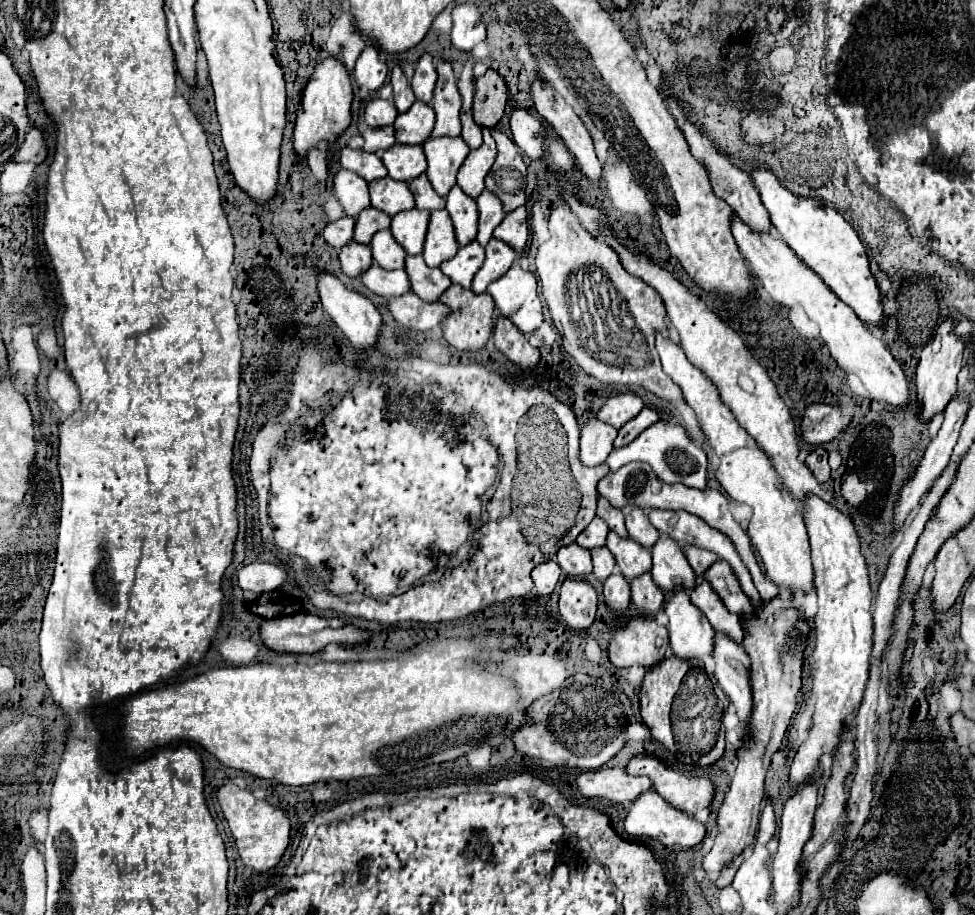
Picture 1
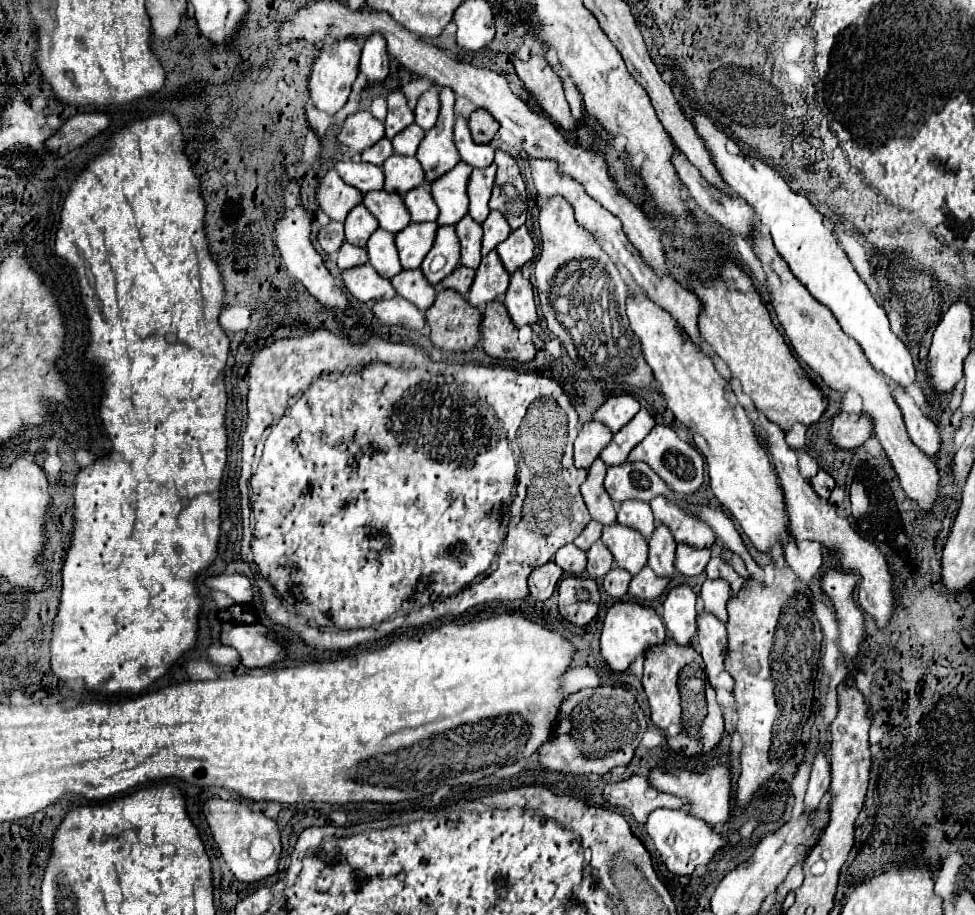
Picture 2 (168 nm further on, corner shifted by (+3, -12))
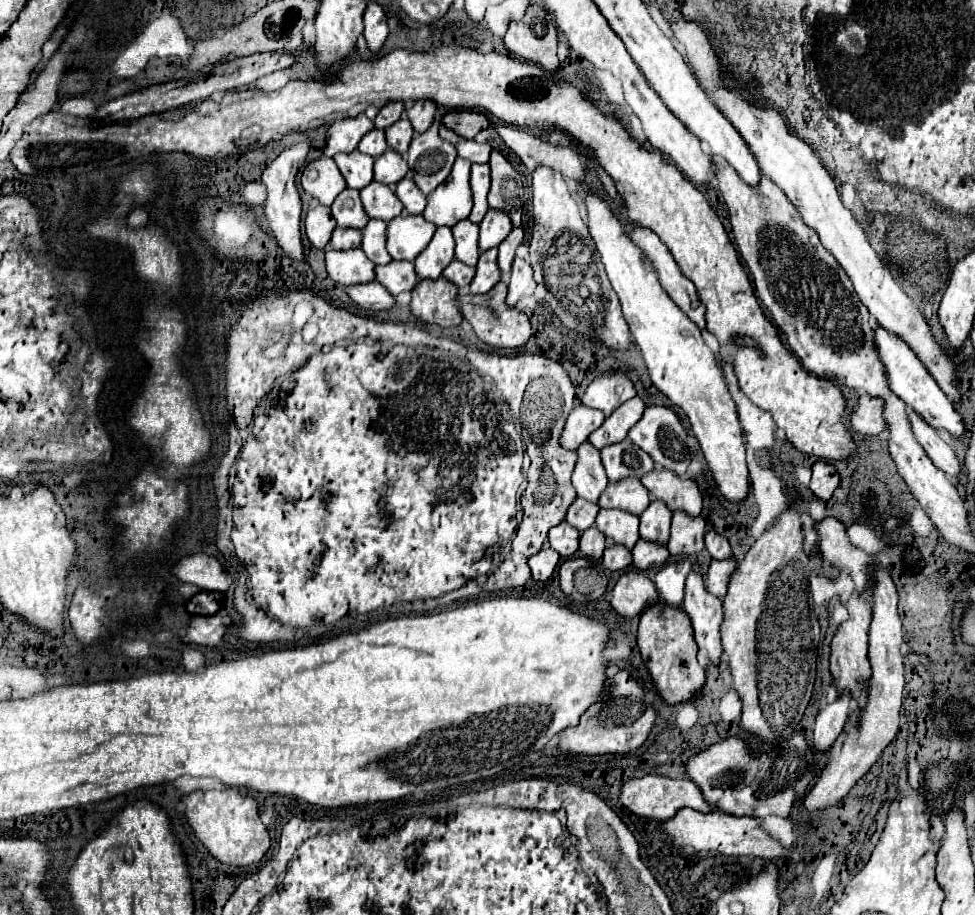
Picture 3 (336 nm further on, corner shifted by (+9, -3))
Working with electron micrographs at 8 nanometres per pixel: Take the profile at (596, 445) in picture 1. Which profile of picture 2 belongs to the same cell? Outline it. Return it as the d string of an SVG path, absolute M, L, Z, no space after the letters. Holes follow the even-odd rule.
M587 422L579 430L579 436L575 440L575 466L577 468L589 468L595 458L599 458L601 450L611 442L613 434L605 424L601 422Z

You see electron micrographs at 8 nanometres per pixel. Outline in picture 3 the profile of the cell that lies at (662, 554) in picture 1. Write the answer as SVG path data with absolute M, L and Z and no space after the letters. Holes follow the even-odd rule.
M651 499L649 507L639 517L641 519L641 537L647 541L667 545L671 515L673 513L669 513L669 507L665 507L665 503L661 503L659 499Z

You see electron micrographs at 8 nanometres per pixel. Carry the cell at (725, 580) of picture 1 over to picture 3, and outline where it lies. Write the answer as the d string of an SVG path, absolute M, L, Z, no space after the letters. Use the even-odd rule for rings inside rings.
M715 529L705 533L705 547L707 547L707 551L709 551L709 555L713 559L727 559L727 557L731 557L729 541L721 533L717 533Z

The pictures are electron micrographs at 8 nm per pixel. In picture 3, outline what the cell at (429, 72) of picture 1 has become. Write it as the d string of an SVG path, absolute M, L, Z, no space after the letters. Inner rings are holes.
M415 101L415 105L407 111L407 117L417 133L427 131L435 121L437 105L433 101Z

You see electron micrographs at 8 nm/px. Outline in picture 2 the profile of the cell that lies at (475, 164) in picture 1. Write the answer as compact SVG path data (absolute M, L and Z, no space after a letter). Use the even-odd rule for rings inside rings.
M491 164L487 168L475 168L471 172L469 184L467 184L467 196L469 196L469 216L477 222L483 222L489 214L489 196L493 188L493 178L495 178L497 166Z

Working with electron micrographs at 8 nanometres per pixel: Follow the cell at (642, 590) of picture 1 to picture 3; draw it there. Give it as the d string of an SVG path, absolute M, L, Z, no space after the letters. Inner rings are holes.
M639 539L631 553L633 553L633 567L635 567L637 571L659 569L659 567L665 565L667 559L669 559L669 551L667 551L665 545L649 543L649 541L645 541L645 539Z

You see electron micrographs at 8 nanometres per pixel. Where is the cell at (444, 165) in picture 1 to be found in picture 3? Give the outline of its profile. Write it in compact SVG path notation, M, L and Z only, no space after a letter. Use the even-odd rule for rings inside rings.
M457 159L453 171L445 183L441 183L429 197L423 217L431 223L453 227L461 219L467 219L473 207L471 189L469 189L469 167L465 159Z

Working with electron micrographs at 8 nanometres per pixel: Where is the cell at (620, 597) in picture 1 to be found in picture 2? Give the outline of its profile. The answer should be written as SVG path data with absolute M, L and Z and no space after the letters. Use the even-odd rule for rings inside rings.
M613 568L605 580L603 580L603 590L615 598L615 600L621 600L625 594L627 594L627 588L629 588L629 582L631 582L631 576L621 570L621 568Z

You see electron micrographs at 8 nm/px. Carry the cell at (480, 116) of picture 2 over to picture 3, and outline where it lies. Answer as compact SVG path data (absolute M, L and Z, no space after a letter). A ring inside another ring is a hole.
M455 109L441 117L441 123L465 139L473 139L479 131L489 127L489 119L475 109Z

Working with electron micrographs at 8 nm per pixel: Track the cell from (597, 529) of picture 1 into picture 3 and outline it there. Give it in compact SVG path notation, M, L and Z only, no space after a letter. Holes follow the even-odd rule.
M577 497L577 499L571 503L565 519L567 519L567 523L571 523L573 527L577 527L579 531L585 531L585 529L589 529L589 527L595 523L597 511L599 511L599 505L597 505L597 503L589 503L587 499Z

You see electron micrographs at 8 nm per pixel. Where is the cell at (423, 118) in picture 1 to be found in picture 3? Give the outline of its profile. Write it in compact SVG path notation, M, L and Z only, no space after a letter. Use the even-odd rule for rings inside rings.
M401 117L397 123L393 123L391 127L385 129L385 135L387 135L387 145L393 151L403 155L409 149L409 143L413 139L413 127L407 117Z

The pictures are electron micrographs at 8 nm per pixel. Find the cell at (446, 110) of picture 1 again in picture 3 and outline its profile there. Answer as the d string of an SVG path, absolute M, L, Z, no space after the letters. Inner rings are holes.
M435 121L425 133L413 137L407 151L407 165L417 187L429 195L447 177L457 159L457 151L449 141L443 141L437 133L439 121Z

